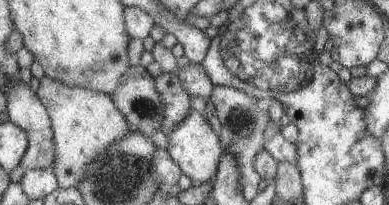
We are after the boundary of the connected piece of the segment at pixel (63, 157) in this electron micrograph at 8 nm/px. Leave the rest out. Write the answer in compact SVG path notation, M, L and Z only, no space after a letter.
M46 74L40 79L37 93L50 112L54 124L56 163L52 169L59 181L57 187L78 188L81 179L86 175L86 168L95 158L112 145L113 141L131 130L125 117L114 104L113 98L107 93L83 87L70 87Z

